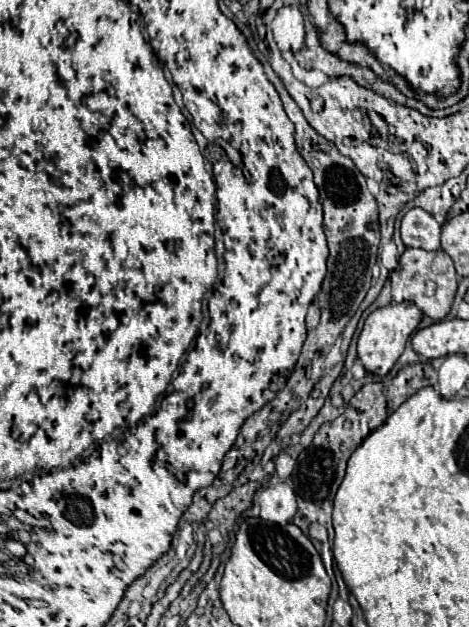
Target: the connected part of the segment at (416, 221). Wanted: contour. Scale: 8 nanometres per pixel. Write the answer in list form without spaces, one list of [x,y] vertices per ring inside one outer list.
[[[413,207],[401,219],[401,239],[407,247],[421,247],[427,251],[439,249],[441,225],[433,219],[431,213]]]

